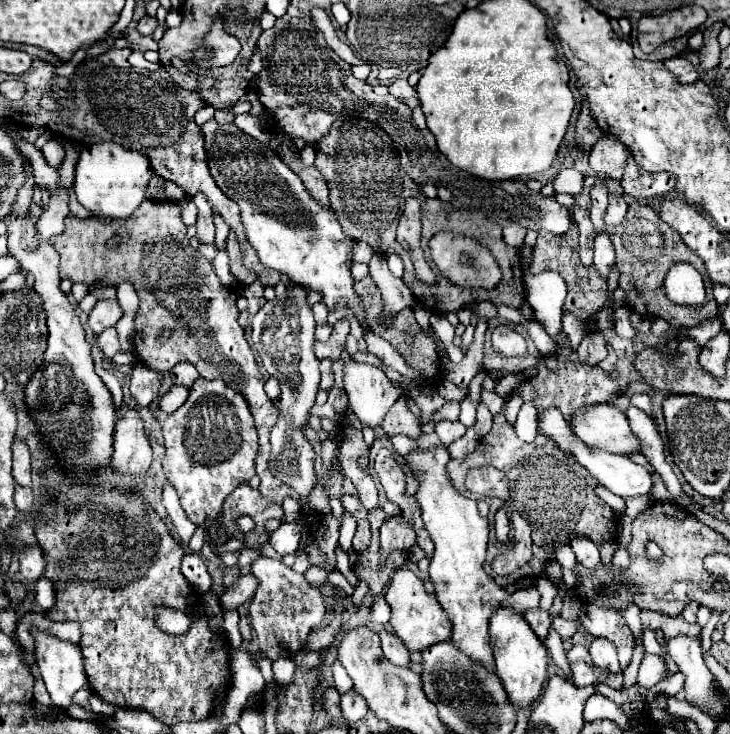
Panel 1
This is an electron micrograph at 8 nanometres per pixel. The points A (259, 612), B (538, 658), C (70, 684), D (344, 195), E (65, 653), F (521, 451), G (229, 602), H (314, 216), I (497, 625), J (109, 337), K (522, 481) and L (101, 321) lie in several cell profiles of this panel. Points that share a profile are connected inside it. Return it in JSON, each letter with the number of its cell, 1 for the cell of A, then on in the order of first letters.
{"A":1,"B":2,"C":3,"D":4,"E":3,"F":5,"G":6,"H":7,"I":2,"J":8,"K":5,"L":9}

